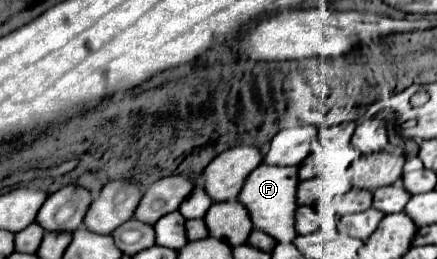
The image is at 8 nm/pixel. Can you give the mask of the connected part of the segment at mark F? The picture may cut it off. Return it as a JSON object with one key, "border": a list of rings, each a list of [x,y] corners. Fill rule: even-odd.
{"border":[[[262,163],[244,181],[238,201],[246,205],[254,229],[260,229],[262,233],[264,231],[270,233],[270,237],[274,237],[278,243],[290,243],[292,237],[296,237],[296,229],[294,229],[294,211],[298,207],[296,187],[298,187],[296,167],[272,167]]]}

